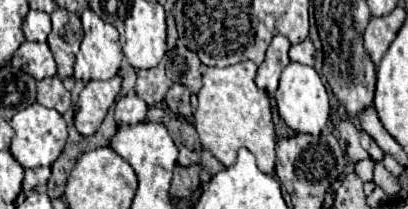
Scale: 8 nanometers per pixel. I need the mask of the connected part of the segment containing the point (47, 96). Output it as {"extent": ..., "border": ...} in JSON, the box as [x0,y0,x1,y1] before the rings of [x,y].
{"extent":[38,76,70,114],"border":[[[58,76],[44,78],[38,82],[38,102],[46,108],[54,108],[64,114],[70,108],[70,92]]]}

